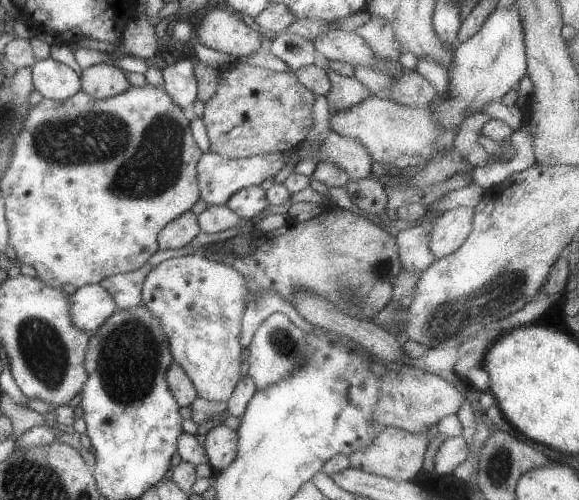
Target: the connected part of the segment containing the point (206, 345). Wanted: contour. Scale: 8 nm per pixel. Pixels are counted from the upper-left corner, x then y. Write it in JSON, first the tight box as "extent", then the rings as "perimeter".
{"extent":[141,253,248,402],"perimeter":[[[197,253],[164,259],[159,262],[142,283],[141,301],[147,311],[158,319],[164,334],[173,362],[177,362],[192,381],[196,395],[205,401],[226,402],[239,379],[239,353],[242,347],[238,338],[240,321],[246,308],[244,296],[248,285],[244,277],[230,265],[213,261]]]}

